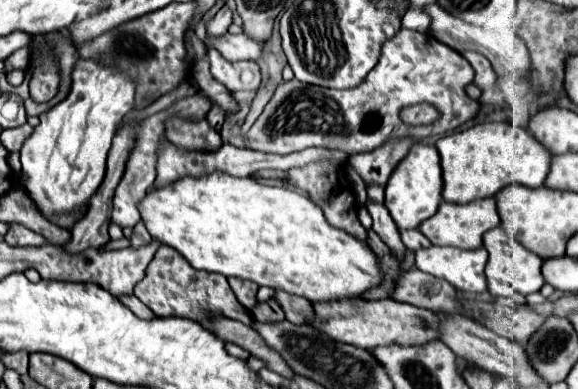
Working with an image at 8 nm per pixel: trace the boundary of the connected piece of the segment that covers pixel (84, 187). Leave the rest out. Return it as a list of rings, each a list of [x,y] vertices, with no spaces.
[[[78,59],[72,77],[74,77],[74,83],[72,83],[70,95],[62,103],[58,103],[56,107],[40,115],[40,125],[26,139],[20,151],[22,171],[28,175],[26,191],[32,195],[32,199],[38,203],[44,215],[70,213],[80,205],[88,205],[92,193],[96,193],[96,189],[104,179],[106,155],[108,155],[116,125],[134,107],[136,83],[132,81],[132,77],[128,77],[126,73],[120,73],[118,69],[112,69],[108,65],[98,65],[86,59]]]

